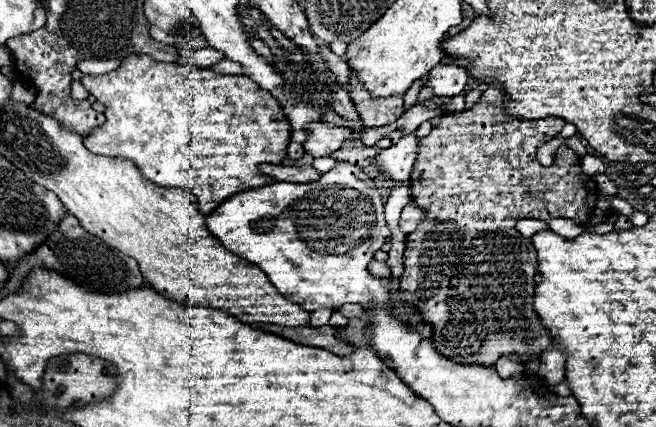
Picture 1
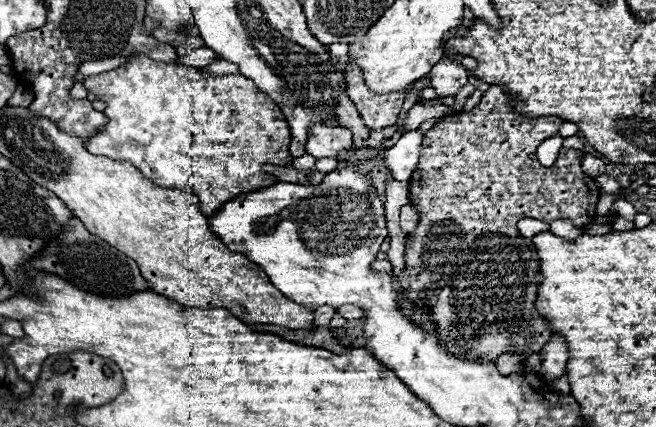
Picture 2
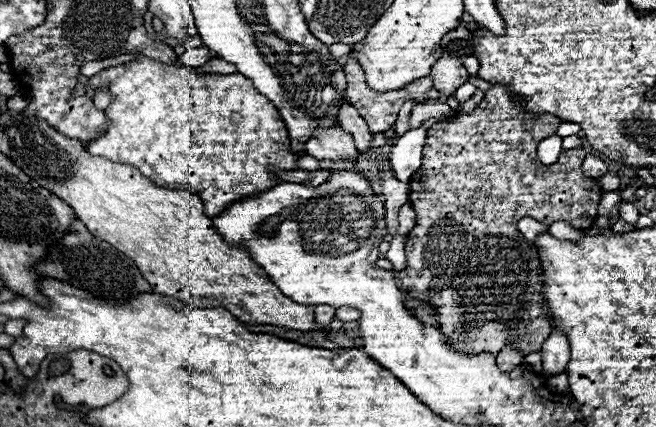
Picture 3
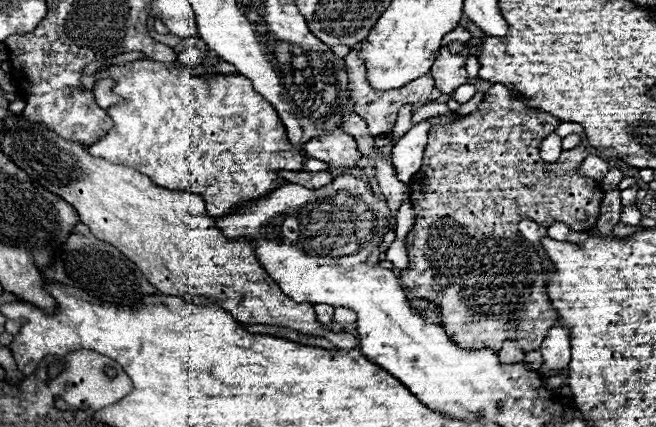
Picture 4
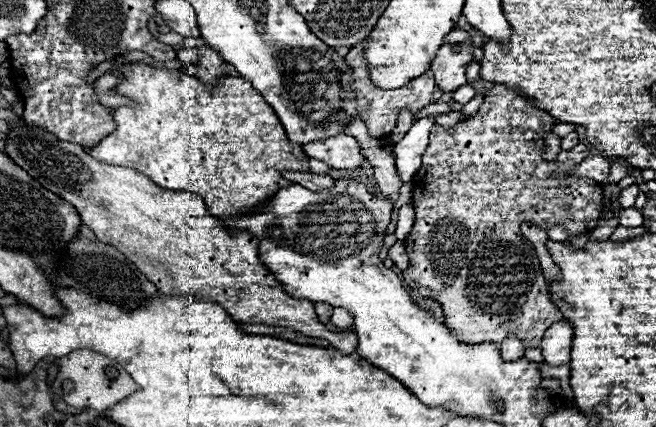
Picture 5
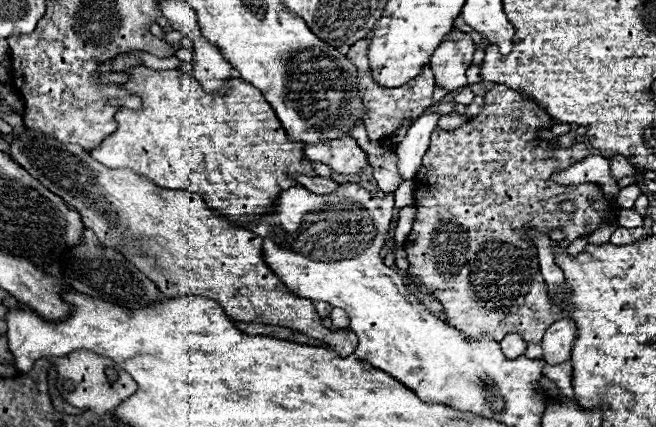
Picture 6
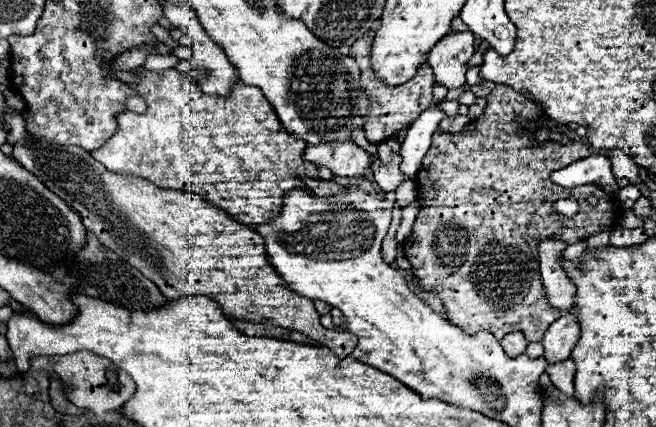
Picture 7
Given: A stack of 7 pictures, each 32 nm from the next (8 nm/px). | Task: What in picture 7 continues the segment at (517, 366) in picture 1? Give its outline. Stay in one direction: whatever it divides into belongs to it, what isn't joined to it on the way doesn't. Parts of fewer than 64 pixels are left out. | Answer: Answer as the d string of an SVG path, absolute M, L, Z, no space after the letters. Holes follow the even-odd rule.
M510 332L510 334L506 334L506 336L500 340L500 344L502 344L506 356L512 356L512 358L524 354L524 350L526 350L526 346L528 346L526 338L524 338L520 332Z

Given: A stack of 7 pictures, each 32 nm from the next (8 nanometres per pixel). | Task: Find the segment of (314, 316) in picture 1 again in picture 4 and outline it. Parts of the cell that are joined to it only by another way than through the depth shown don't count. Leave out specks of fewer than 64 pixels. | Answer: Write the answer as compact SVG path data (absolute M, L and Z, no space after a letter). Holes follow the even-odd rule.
M314 304L314 310L316 310L316 320L322 326L328 326L332 322L332 316L334 316L334 308L332 306L328 306L328 304Z

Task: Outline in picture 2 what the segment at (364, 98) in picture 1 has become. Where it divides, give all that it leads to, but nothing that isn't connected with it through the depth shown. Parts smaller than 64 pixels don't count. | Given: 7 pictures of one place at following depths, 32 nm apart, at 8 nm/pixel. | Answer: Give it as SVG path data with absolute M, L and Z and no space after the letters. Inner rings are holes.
M354 64L346 66L346 84L348 84L348 96L356 104L358 114L366 122L370 130L380 130L390 124L396 124L398 114L402 110L402 102L406 92L392 92L386 96L378 96L370 92L362 80L360 68Z

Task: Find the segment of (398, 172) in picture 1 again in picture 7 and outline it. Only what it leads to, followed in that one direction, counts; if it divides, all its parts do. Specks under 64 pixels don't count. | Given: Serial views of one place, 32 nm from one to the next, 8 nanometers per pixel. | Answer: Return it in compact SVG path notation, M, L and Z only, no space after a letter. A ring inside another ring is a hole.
M430 106L426 108L410 126L408 126L408 134L404 138L404 142L400 144L400 172L404 174L404 178L414 178L420 164L422 164L422 156L428 152L430 142L432 142L432 134L438 130L438 122L444 118L444 114L438 110L438 106Z

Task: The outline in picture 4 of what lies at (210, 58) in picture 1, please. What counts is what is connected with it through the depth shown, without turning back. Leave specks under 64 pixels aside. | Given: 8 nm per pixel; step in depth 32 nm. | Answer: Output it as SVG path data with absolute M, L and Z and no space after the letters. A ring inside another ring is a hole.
M186 48L182 54L180 54L180 62L186 64L186 66L200 66L204 62L204 56L206 52L200 50L200 48Z

